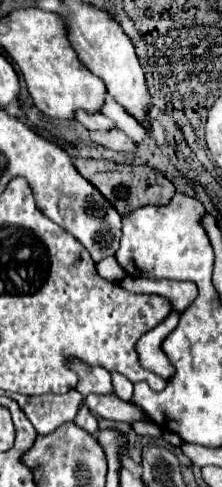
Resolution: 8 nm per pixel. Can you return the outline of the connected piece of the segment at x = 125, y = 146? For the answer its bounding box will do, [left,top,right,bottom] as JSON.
[90,129,136,153]

